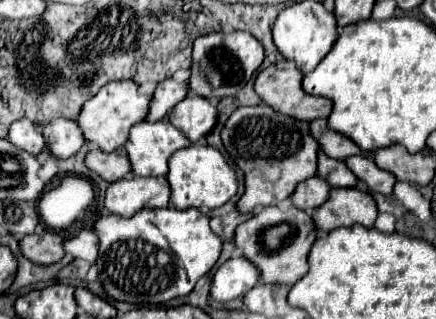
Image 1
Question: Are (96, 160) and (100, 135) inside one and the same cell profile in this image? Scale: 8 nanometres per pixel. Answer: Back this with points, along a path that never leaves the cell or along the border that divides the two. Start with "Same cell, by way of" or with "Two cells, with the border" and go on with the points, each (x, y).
Two cells, with the border (90, 148), (95, 147), (99, 150), (102, 150), (103, 152), (111, 153), (117, 150), (117, 148), (124, 147)

